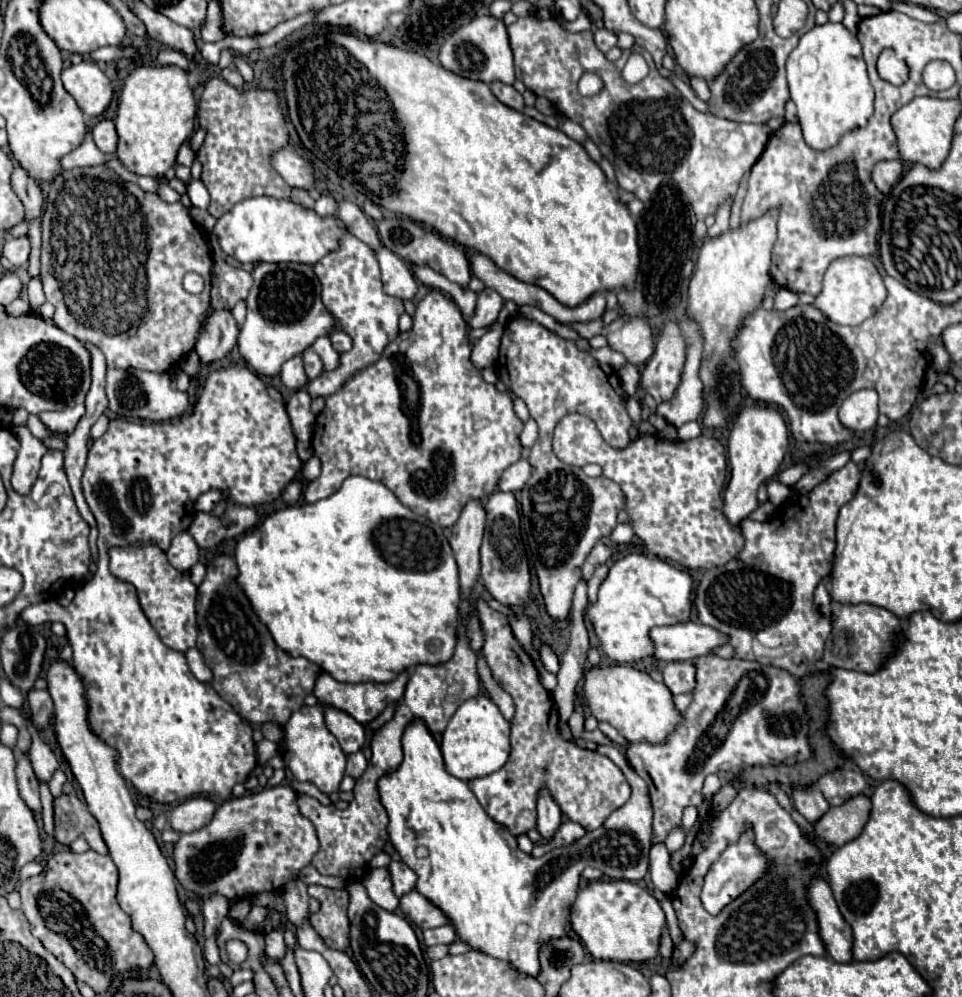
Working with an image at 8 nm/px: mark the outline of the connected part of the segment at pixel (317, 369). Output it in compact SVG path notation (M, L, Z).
M307 348L303 352L303 366L305 366L305 374L309 380L317 378L321 372L323 372L323 364L321 364L321 358L313 352L313 348Z

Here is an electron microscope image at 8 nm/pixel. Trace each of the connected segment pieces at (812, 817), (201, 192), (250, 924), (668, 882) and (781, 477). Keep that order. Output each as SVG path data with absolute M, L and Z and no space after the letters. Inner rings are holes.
M807 786L807 788L793 788L791 792L791 800L795 810L805 816L809 822L817 822L827 810L829 804L823 798L823 794L815 788L815 786Z
M201 180L189 182L187 194L189 194L193 206L197 206L197 208L201 208L201 210L207 210L207 206L209 206L209 192L207 192L207 188L203 186Z
M251 906L251 912L247 914L247 918L243 920L243 928L249 928L249 930L259 930L261 922L267 918L267 908L263 906Z
M655 842L651 848L651 880L663 894L673 894L679 884L679 874L669 866L669 850L663 842Z
M797 464L797 466L791 466L791 468L787 468L787 470L783 470L783 472L779 472L777 474L777 480L781 482L781 484L785 484L785 486L793 486L803 474L807 472L807 468L801 464Z

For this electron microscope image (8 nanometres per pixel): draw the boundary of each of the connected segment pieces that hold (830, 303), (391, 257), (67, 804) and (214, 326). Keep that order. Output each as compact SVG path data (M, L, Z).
M843 256L829 264L823 276L823 288L815 298L815 306L835 324L859 326L875 310L879 310L885 296L887 296L887 290L883 286L883 278L871 260L861 256Z
M385 246L377 250L377 260L381 264L383 290L401 300L411 300L417 292L417 286L405 260L401 260L397 254L393 254Z
M61 794L53 802L55 808L55 840L63 846L69 846L75 838L83 836L91 850L107 854L107 846L101 838L99 824L87 810L87 804L81 804L73 794Z
M215 310L207 318L207 322L201 330L201 336L195 344L195 352L199 354L201 362L205 362L205 364L221 360L237 344L237 334L239 334L239 330L235 326L231 312L229 310Z

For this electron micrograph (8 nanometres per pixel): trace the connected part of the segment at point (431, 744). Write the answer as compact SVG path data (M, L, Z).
M415 720L407 726L403 734L403 762L401 766L379 780L381 804L389 814L389 838L399 852L401 860L417 874L415 890L433 902L455 928L455 934L461 942L469 944L473 950L479 950L497 960L507 960L519 976L537 978L541 972L539 952L545 944L561 938L567 926L569 906L577 894L577 882L583 868L599 868L605 876L615 880L641 880L649 868L649 848L651 848L651 820L653 810L649 802L647 784L631 770L625 756L615 745L599 745L597 752L611 759L633 788L633 794L625 806L615 810L603 826L593 832L587 832L583 838L569 846L555 848L541 858L525 854L517 846L517 838L501 824L497 824L479 804L475 794L469 790L467 782L451 776L445 770L445 762L435 742L433 734L425 728L423 722Z

